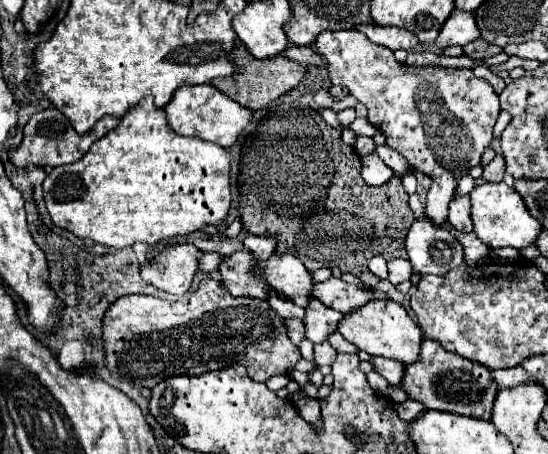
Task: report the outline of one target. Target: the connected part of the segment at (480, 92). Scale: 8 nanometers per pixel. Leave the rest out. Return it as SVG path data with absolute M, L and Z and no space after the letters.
M359 30L323 32L315 40L315 48L327 62L331 84L347 86L349 94L353 94L359 102L367 106L367 118L371 124L375 124L375 128L379 128L385 134L387 146L405 156L415 170L433 178L425 202L425 216L431 218L437 226L441 226L447 218L449 202L455 198L459 178L467 176L473 166L479 166L483 152L489 148L493 140L493 126L501 112L499 96L493 90L493 86L487 80L477 78L471 68L413 68L407 64L399 64L393 56L393 50L373 44Z

